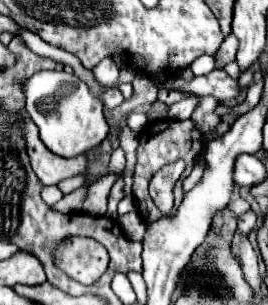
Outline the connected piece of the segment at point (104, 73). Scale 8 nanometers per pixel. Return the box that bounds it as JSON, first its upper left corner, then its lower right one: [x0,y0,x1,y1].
[93,58,119,86]

